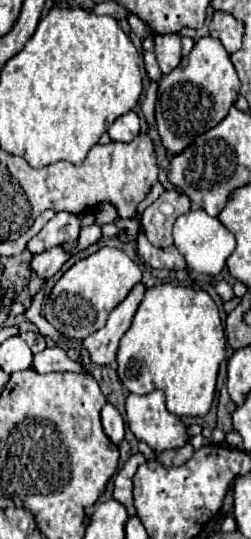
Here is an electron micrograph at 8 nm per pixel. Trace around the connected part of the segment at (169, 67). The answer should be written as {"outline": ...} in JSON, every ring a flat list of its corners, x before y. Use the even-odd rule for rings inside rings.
{"outline":[[155,35,155,55,163,75,171,73,181,61,181,37,179,35]]}

